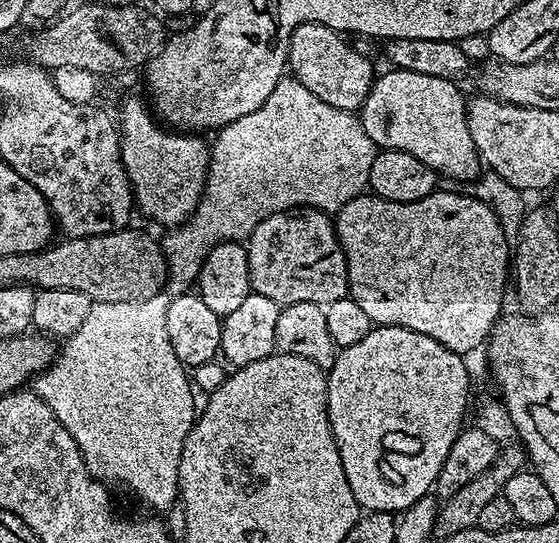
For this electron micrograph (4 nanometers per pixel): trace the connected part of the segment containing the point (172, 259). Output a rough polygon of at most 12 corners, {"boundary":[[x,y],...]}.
{"boundary":[[282,78],[213,138],[160,241],[184,293],[216,244],[292,208],[335,214],[379,151],[358,115]]}

